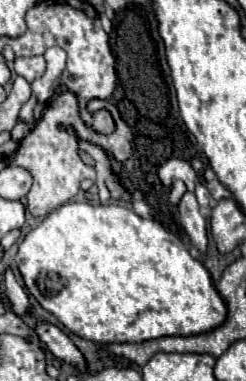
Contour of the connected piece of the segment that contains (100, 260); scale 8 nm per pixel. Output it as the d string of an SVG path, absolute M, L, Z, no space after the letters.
M68 202L50 212L36 228L32 228L18 246L16 264L24 278L28 292L38 300L38 304L54 314L72 334L102 344L116 344L116 342L144 342L162 336L194 336L198 332L206 332L206 328L214 328L214 324L222 324L222 316L226 316L226 308L222 308L222 296L218 296L216 288L212 286L210 272L204 268L202 262L190 256L186 246L178 236L164 230L156 220L144 220L136 216L130 208L122 204L88 204L88 202Z

